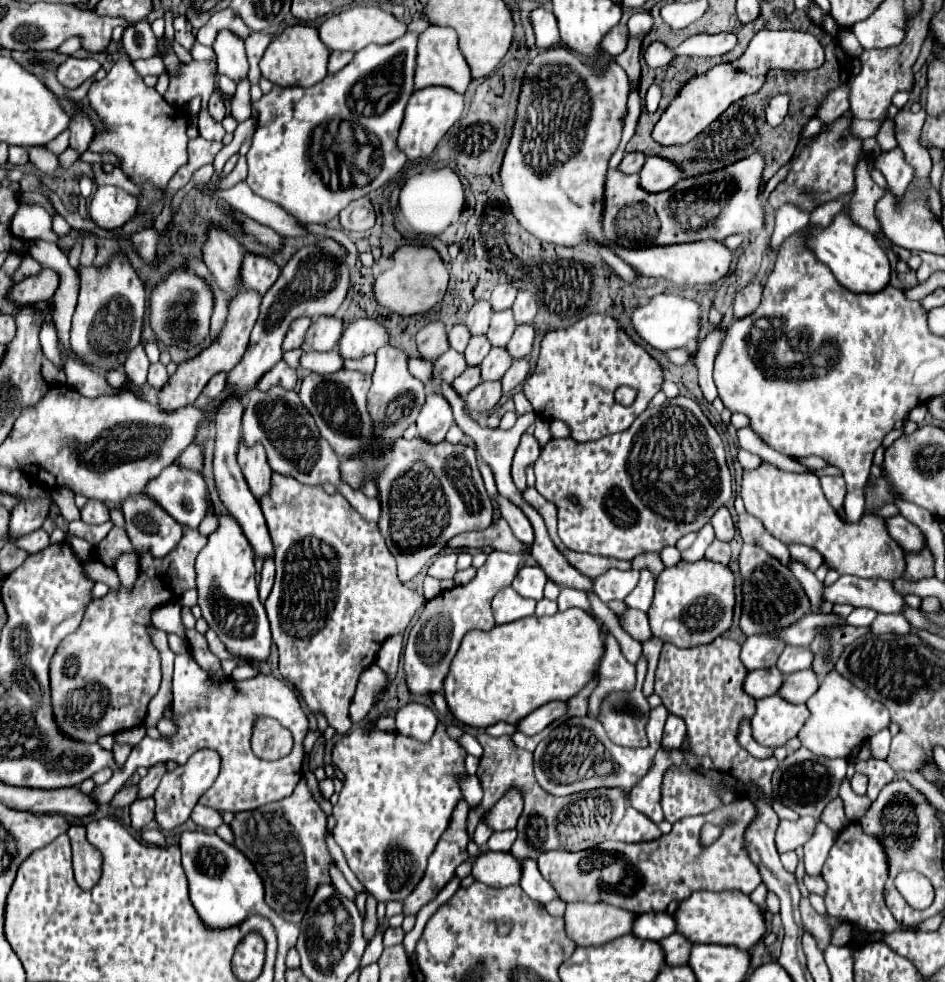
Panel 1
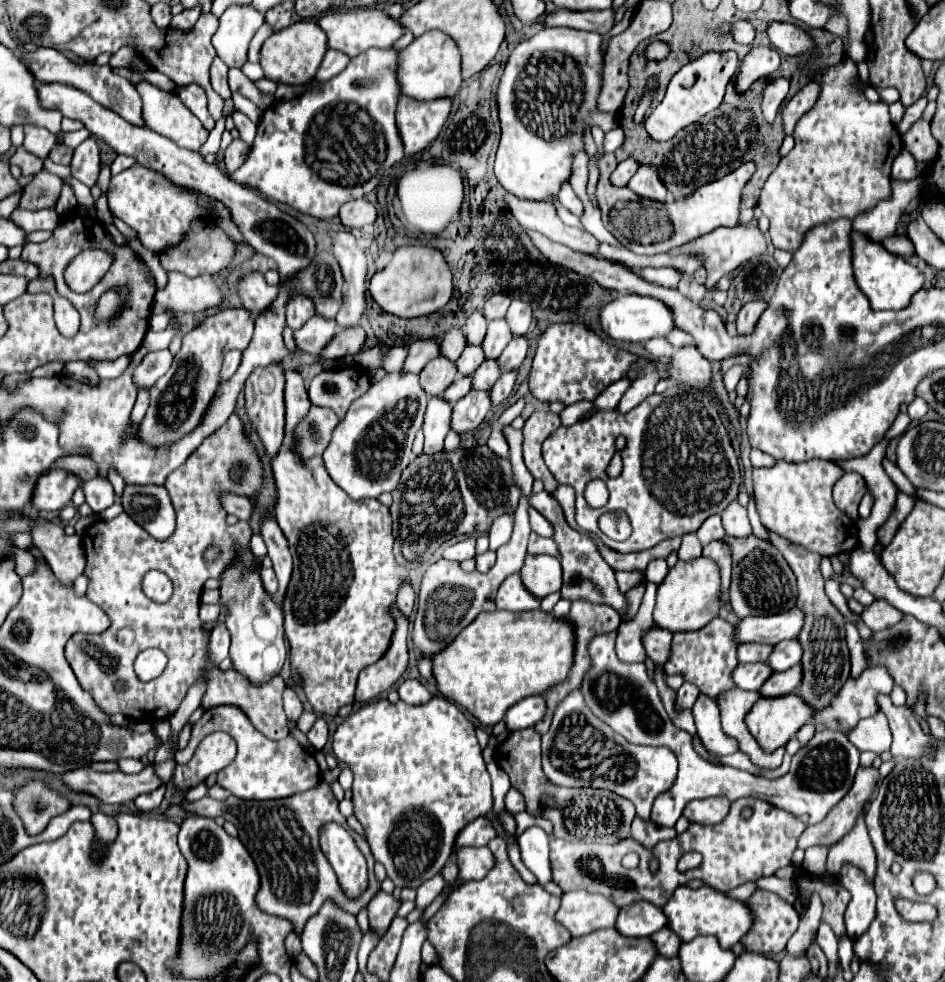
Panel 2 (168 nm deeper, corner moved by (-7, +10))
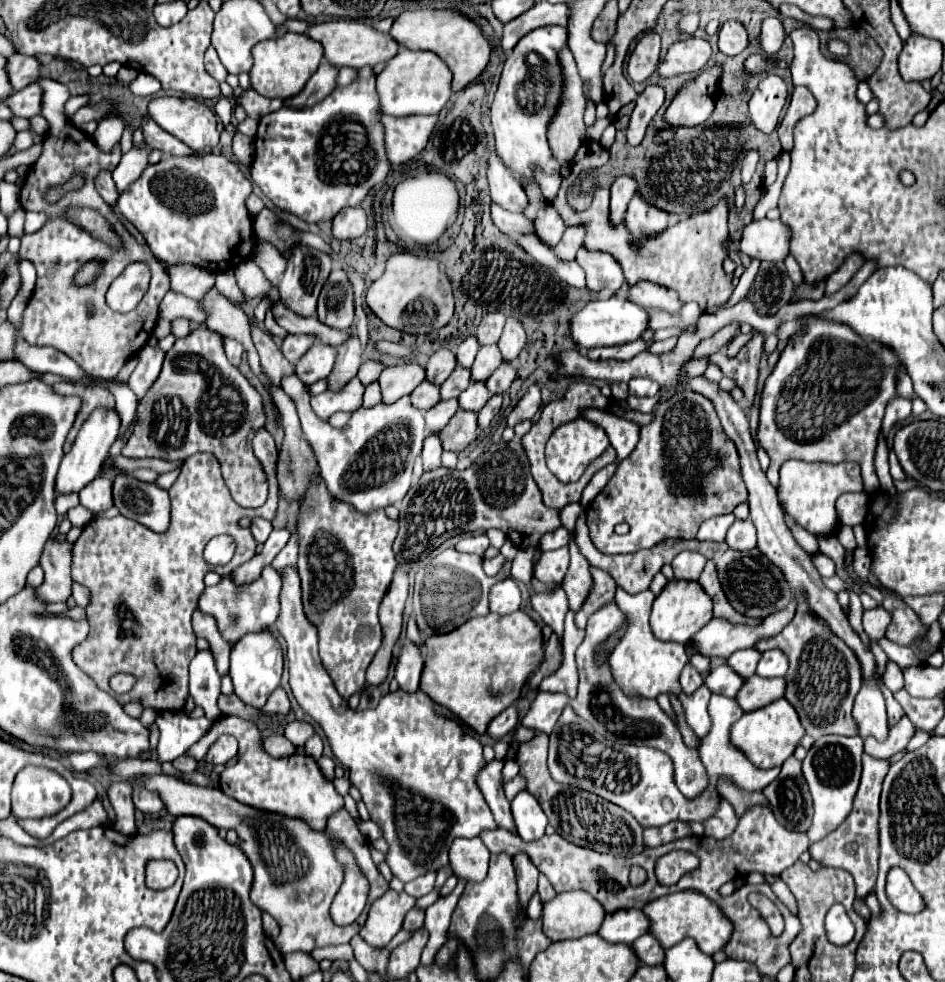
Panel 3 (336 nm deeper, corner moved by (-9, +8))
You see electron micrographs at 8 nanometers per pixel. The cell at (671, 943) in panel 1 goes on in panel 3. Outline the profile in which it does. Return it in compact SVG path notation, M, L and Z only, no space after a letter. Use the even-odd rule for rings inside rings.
M644 934L640 936L634 944L632 944L632 950L638 954L638 960L646 966L658 966L662 964L662 956L664 956L664 950L662 946L658 944L658 940L654 940L650 934Z

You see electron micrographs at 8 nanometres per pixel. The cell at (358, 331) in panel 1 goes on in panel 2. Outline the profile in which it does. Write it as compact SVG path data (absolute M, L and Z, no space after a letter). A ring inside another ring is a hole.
M350 326L350 328L338 328L332 342L320 352L322 358L344 358L346 354L356 354L366 340L366 332L362 326Z

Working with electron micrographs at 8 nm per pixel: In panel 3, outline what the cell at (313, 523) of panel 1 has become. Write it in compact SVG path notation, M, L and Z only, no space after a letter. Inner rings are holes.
M318 480L304 498L298 520L300 534L300 558L298 574L302 578L302 602L310 622L318 628L320 636L320 660L334 680L334 686L342 698L350 698L364 684L364 674L374 654L380 648L382 628L378 622L378 606L392 582L396 558L392 544L398 532L398 522L390 520L384 512L370 512L370 516L358 516L348 504L338 504L326 496L324 480Z

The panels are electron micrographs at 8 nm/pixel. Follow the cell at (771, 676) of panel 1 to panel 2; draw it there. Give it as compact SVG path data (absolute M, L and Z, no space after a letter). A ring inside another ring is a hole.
M754 662L754 664L740 664L732 674L732 678L740 690L760 690L762 684L772 674L774 670L766 662Z

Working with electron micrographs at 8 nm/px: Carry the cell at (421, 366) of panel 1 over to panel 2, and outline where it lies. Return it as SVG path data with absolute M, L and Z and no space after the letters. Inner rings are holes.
M398 344L394 348L390 348L386 354L384 354L384 362L382 362L382 368L384 370L400 370L404 366L408 358L408 344Z

